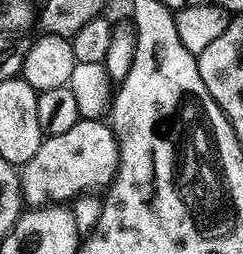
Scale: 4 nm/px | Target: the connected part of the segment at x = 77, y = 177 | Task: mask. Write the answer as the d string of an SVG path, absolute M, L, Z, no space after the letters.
M81 118L70 130L65 130L65 134L53 134L40 140L32 152L35 153L28 158L27 165L21 168L21 196L31 206L71 202L67 200L86 188L106 189L119 168L119 143L115 141L110 123L102 119Z

